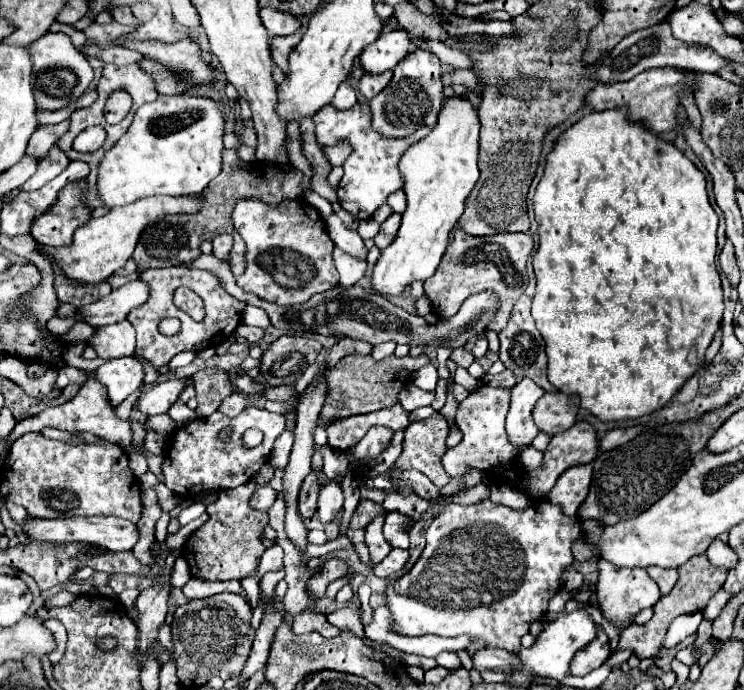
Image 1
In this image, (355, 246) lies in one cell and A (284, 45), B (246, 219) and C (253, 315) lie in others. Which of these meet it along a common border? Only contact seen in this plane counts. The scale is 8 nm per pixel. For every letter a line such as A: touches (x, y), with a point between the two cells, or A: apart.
A: apart
B: touches (327, 233)
C: apart

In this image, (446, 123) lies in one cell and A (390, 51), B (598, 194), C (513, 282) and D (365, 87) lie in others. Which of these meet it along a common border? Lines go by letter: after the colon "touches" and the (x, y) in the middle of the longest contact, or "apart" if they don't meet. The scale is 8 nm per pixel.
A: apart
B: apart
C: touches (442, 256)
D: apart

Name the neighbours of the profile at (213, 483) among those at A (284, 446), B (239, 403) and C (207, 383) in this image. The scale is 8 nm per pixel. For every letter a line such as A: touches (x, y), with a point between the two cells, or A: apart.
A: touches (273, 445)
B: touches (236, 414)
C: touches (207, 415)

